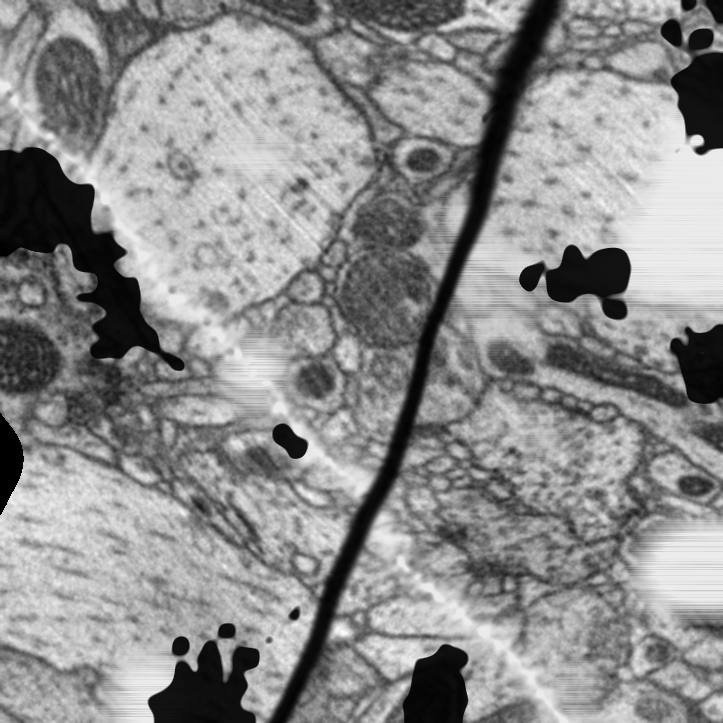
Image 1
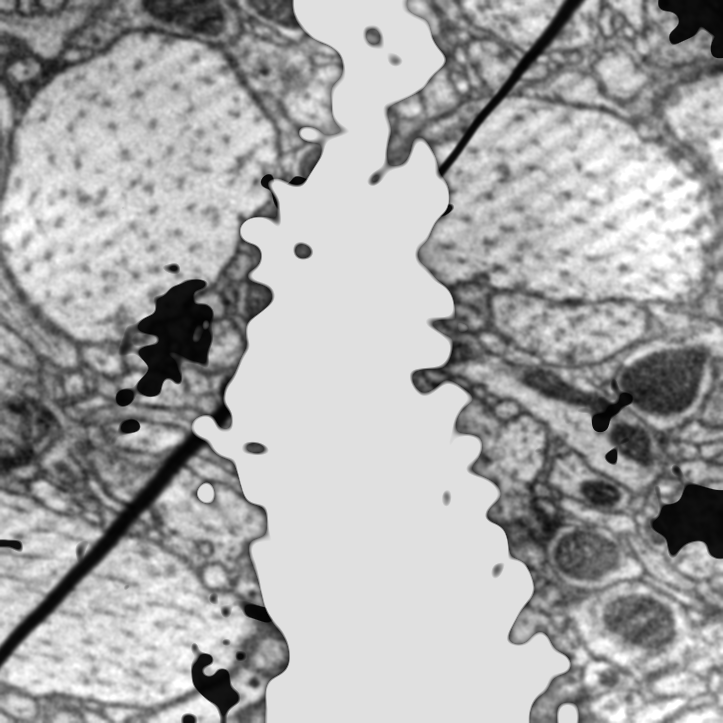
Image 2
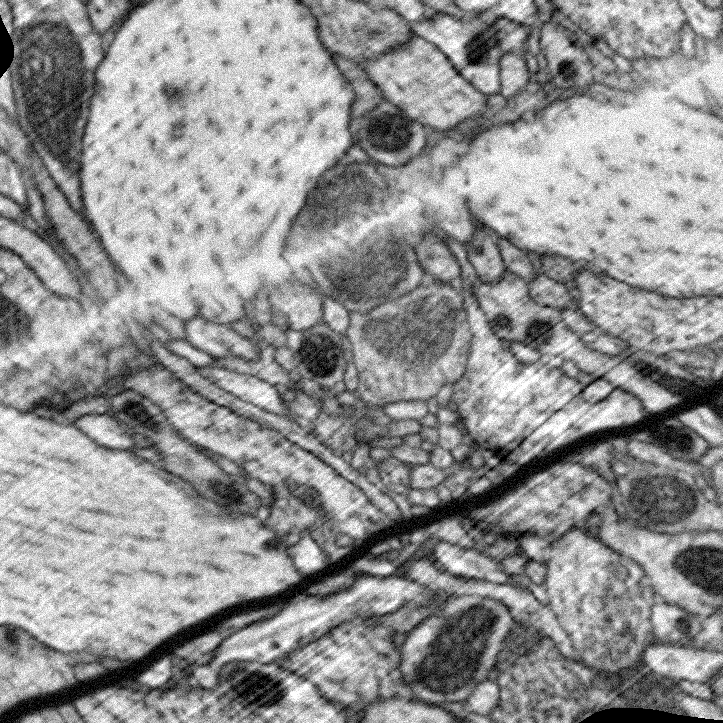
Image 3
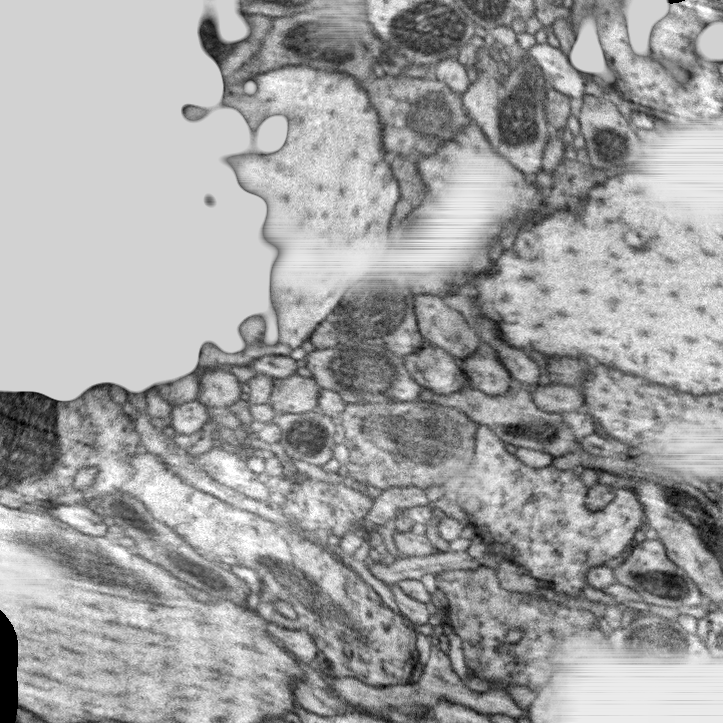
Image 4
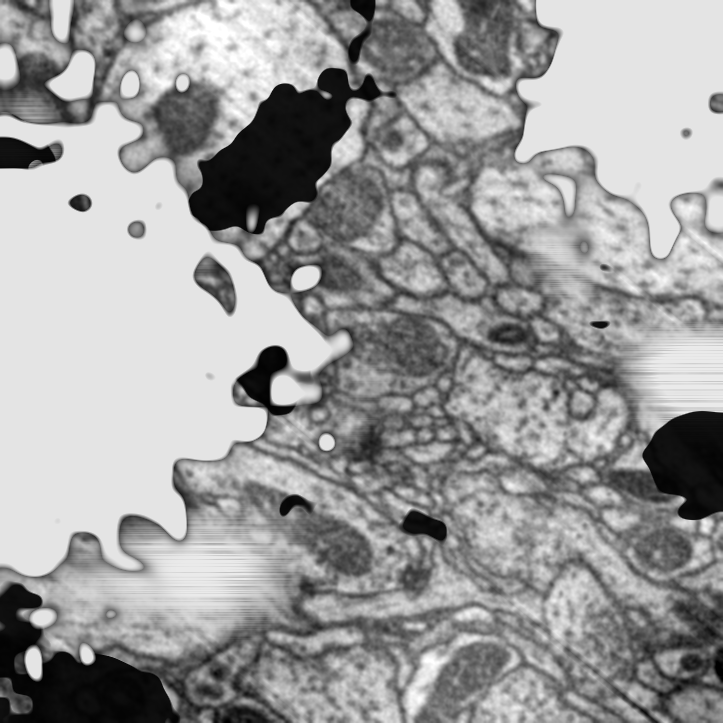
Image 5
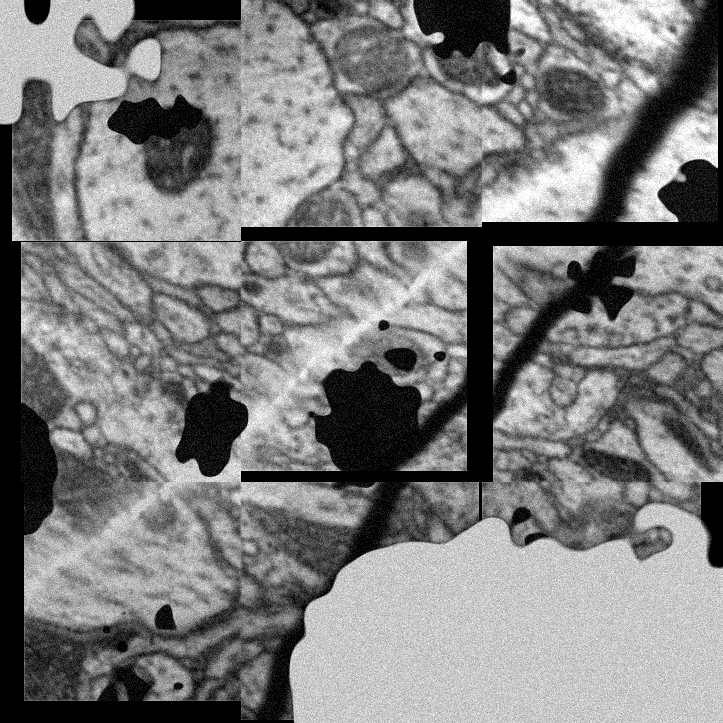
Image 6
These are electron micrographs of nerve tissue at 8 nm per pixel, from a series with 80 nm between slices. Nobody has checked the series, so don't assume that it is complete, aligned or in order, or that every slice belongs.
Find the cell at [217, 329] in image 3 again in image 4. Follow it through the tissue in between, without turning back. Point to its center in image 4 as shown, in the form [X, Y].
[190, 418]

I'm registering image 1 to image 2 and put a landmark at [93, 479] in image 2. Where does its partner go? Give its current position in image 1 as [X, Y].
[164, 447]

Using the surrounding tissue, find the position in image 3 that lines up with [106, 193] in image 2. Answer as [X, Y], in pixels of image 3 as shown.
[172, 138]

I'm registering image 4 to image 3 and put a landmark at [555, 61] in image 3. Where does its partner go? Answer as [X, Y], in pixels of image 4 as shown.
[594, 134]

